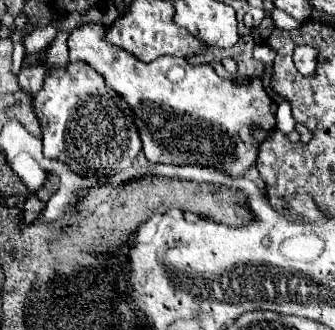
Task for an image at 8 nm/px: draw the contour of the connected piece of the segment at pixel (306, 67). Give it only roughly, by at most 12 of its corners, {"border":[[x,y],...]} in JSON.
{"border":[[298,46],[294,62],[298,72],[312,76],[318,52],[312,46]]}

